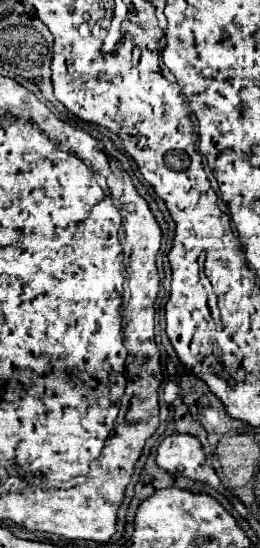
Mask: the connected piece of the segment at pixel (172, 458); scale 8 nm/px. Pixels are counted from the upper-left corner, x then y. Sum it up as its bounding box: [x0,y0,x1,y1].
[157,433,221,493]

